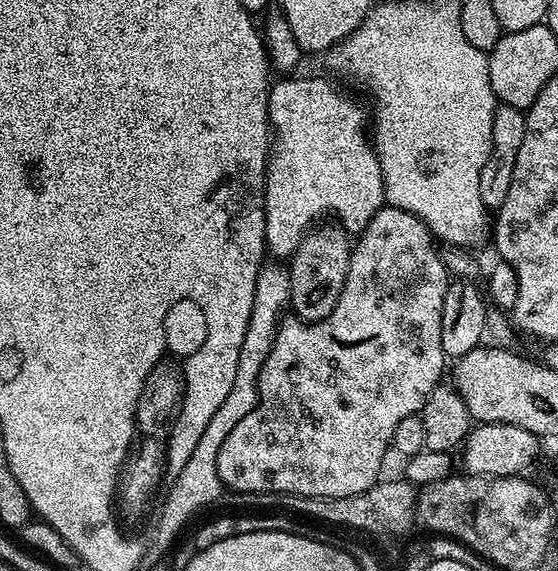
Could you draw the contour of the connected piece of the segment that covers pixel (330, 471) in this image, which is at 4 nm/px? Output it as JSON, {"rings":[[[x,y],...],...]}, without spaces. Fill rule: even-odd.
{"rings":[[[384,206],[372,218],[372,222],[368,222],[368,226],[357,237],[356,243],[353,245],[350,253],[350,265],[348,266],[348,278],[344,282],[344,290],[340,294],[340,298],[336,302],[336,310],[332,314],[328,314],[328,318],[324,318],[315,324],[308,324],[305,320],[297,318],[286,318],[279,323],[278,333],[272,342],[272,350],[268,350],[268,358],[264,358],[264,366],[260,370],[260,378],[258,379],[258,405],[256,410],[252,410],[252,414],[248,414],[248,418],[244,418],[232,430],[232,434],[228,434],[228,438],[224,438],[224,442],[220,446],[220,454],[216,458],[216,470],[220,474],[223,485],[227,489],[232,490],[231,493],[237,494],[239,492],[286,492],[290,496],[317,496],[319,498],[327,496],[328,498],[344,498],[352,494],[360,494],[364,490],[371,488],[373,484],[378,483],[380,477],[383,475],[382,463],[386,460],[386,451],[391,451],[394,435],[396,434],[396,425],[400,423],[400,418],[405,416],[416,416],[422,411],[422,407],[428,402],[428,398],[434,392],[434,389],[439,387],[442,376],[442,371],[445,370],[446,364],[448,368],[448,357],[441,345],[441,311],[444,310],[444,294],[448,290],[452,276],[446,270],[446,264],[443,260],[443,253],[438,250],[436,237],[430,232],[428,226],[416,218],[416,214],[410,214],[408,210],[400,210],[399,208],[392,208]]]}

